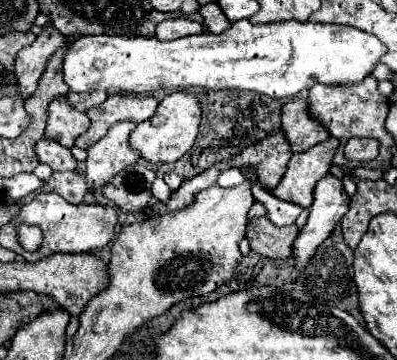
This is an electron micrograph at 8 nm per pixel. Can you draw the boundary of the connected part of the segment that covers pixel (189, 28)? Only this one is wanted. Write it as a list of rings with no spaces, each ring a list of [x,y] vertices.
[[[185,17],[161,21],[155,29],[155,37],[159,41],[171,41],[171,39],[179,39],[179,37],[187,37],[187,35],[199,35],[199,33],[203,33],[203,27],[191,19],[185,19]]]

